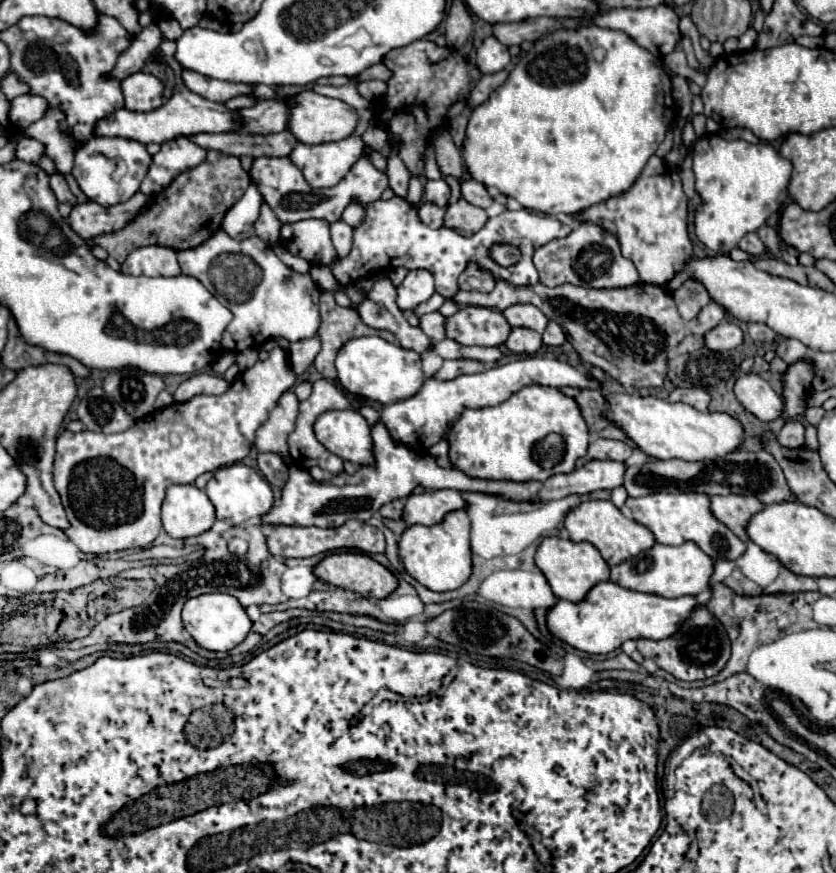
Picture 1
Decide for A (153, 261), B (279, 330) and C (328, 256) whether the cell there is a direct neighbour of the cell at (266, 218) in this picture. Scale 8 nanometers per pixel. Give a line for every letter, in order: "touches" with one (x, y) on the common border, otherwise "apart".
A: apart
B: touches (263, 239)
C: touches (279, 234)

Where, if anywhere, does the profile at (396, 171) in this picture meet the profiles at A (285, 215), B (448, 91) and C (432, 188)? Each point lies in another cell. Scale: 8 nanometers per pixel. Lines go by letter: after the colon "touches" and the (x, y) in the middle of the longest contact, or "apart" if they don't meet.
A: touches (387, 179)
B: touches (401, 160)
C: apart

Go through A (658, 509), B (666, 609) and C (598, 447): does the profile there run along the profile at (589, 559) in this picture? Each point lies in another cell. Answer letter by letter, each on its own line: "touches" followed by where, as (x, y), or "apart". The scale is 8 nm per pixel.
A: apart
B: touches (586, 593)
C: apart

